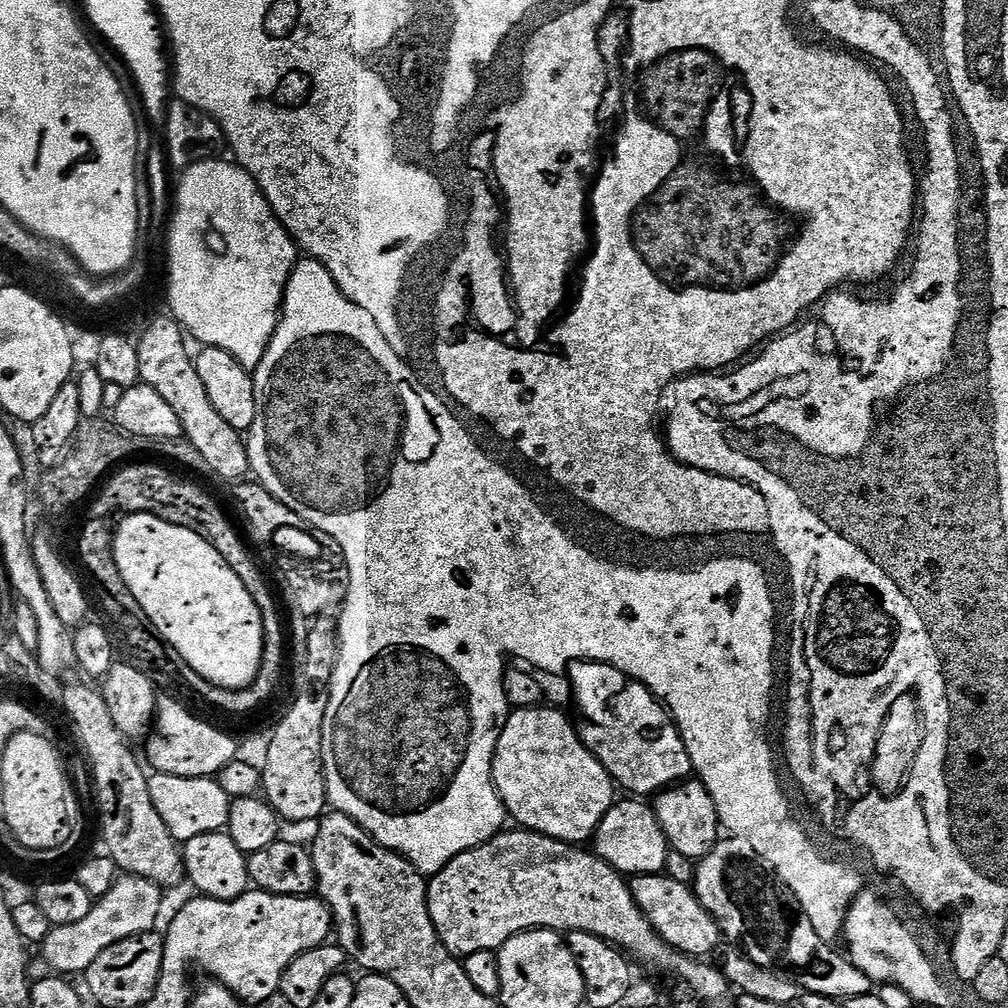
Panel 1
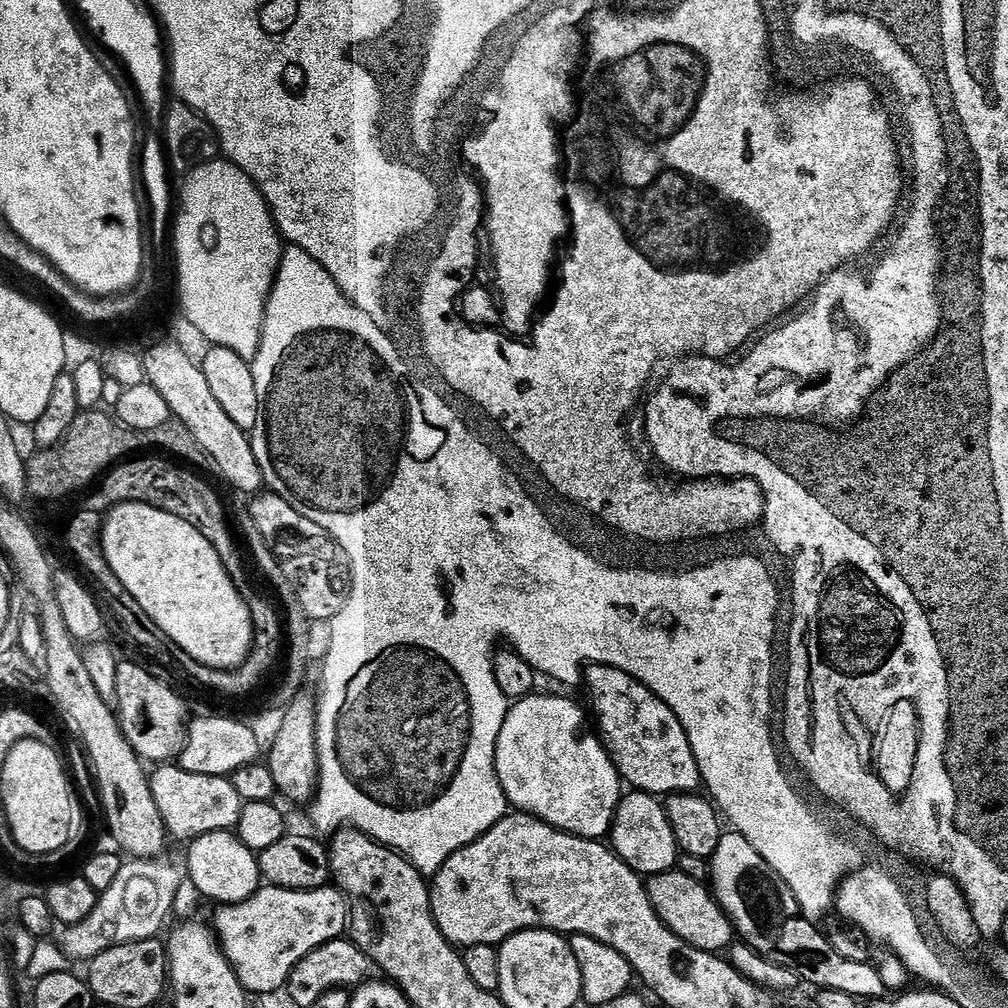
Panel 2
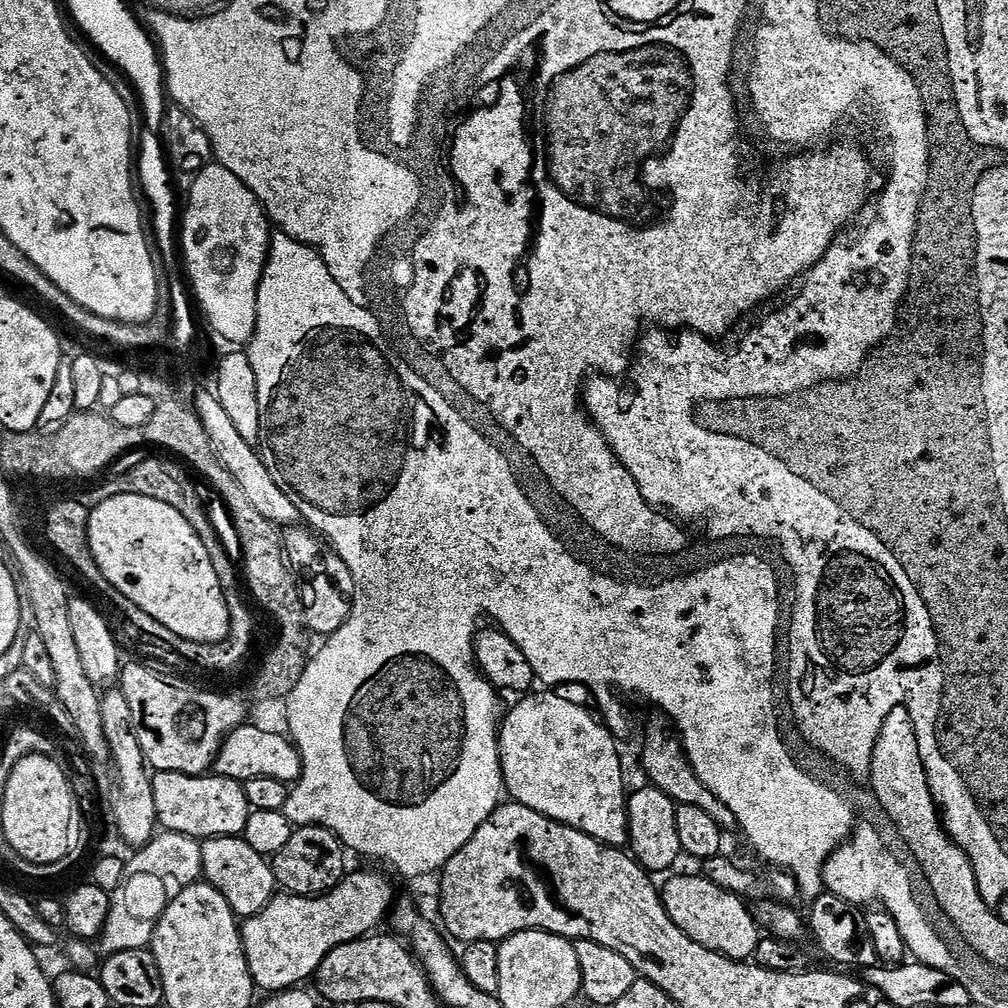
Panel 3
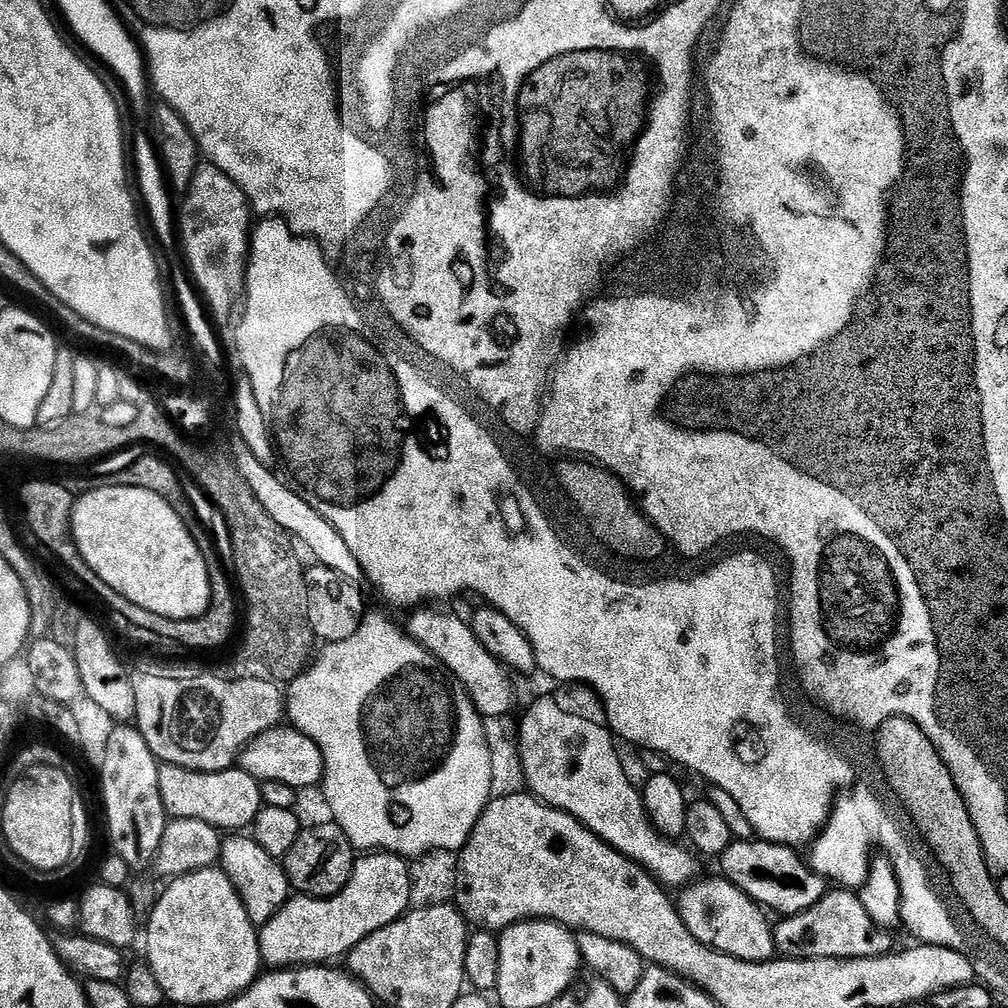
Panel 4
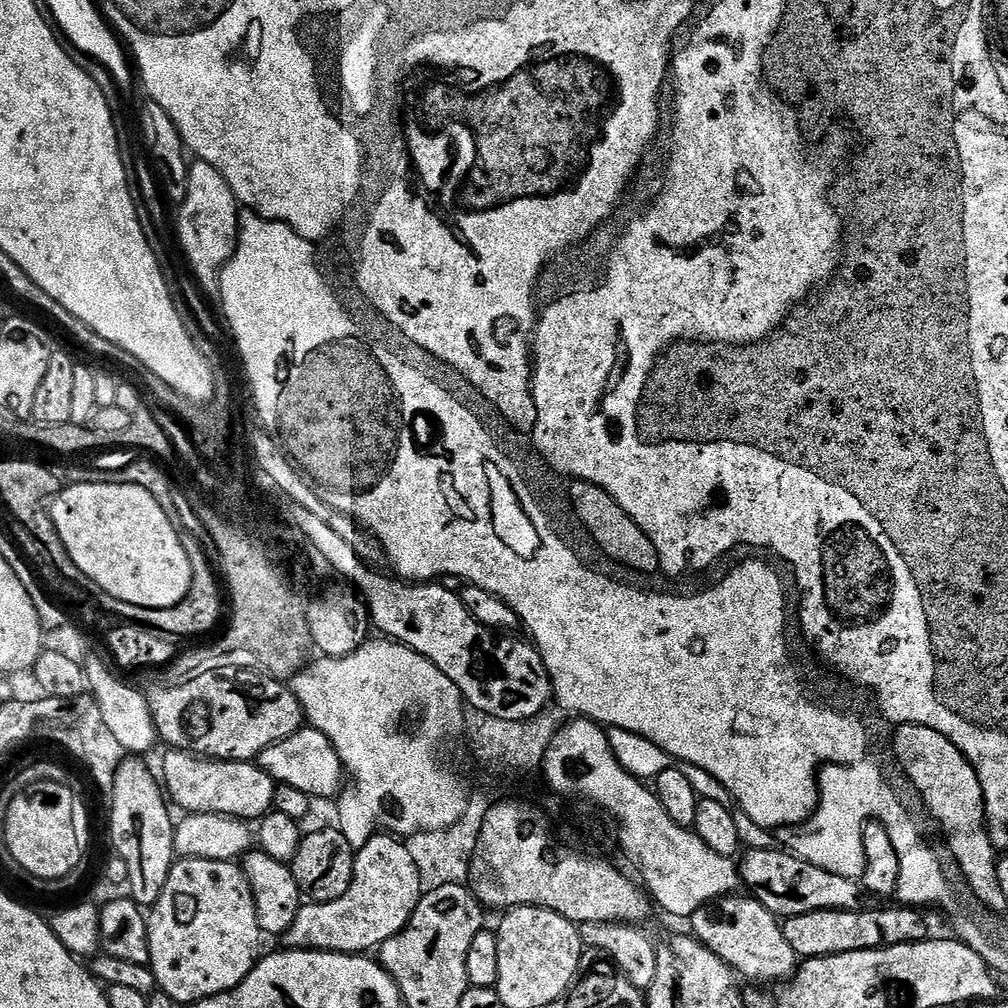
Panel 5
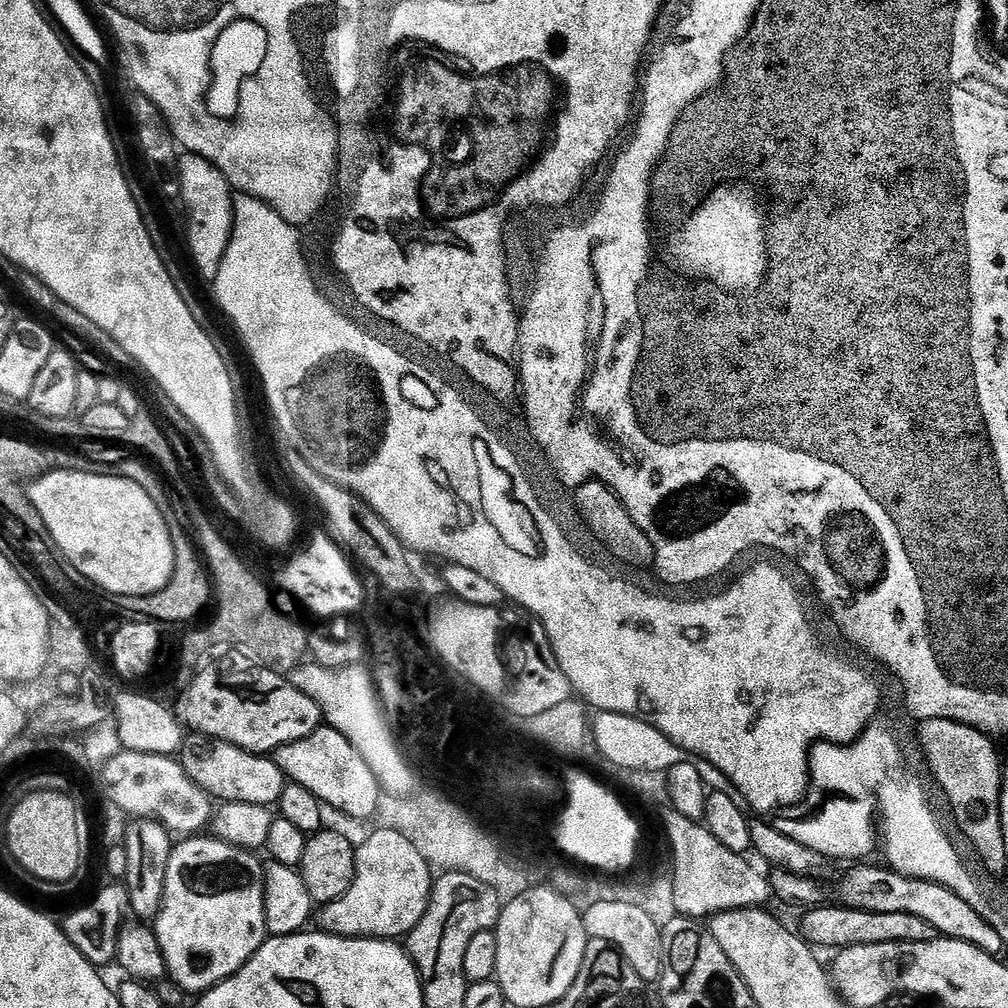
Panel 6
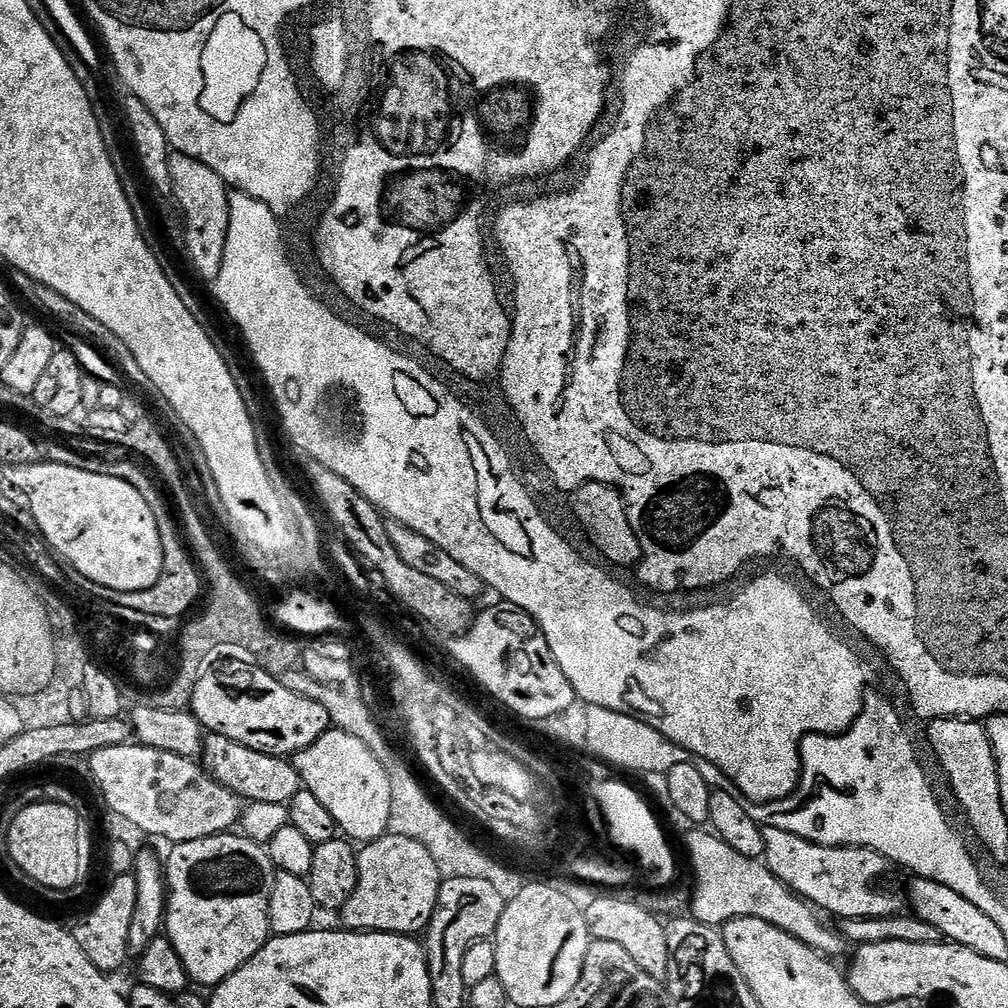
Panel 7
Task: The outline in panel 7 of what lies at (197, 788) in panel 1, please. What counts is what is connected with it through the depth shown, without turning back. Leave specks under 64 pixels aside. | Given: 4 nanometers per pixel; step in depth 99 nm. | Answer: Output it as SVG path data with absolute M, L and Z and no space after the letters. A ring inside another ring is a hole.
M205 735L202 763L206 771L220 784L254 804L274 802L289 805L302 788L295 763L289 762L283 756L271 756L265 752L250 750L250 746L242 746L225 736Z

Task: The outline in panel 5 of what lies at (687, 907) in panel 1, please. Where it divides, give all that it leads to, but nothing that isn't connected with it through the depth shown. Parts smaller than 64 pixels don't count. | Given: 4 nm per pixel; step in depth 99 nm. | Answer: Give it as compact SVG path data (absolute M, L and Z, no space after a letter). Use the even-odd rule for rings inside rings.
M740 895L721 896L718 900L703 904L690 917L691 935L702 941L715 956L722 958L722 962L729 964L741 977L787 981L797 971L798 957L794 950L790 950L790 942L786 942L781 921L751 895Z

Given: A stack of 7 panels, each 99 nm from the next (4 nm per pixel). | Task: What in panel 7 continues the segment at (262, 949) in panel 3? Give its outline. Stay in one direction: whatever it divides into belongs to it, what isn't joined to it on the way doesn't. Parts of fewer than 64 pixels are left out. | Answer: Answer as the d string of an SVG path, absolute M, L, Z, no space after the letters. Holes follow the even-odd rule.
M386 834L377 840L367 841L359 849L356 861L358 886L343 906L343 927L354 932L397 932L399 936L423 933L432 920L442 883L438 862L434 860L430 850L414 838Z

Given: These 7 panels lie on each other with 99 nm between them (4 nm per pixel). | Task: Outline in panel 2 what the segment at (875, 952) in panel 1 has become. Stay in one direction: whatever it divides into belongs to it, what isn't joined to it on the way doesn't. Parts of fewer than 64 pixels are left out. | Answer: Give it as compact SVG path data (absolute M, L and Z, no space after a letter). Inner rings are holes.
M861 866L856 872L850 872L840 881L836 890L835 911L844 920L856 924L867 934L869 941L879 942L891 950L908 968L913 977L926 980L927 985L944 993L952 994L954 976L943 964L942 958L934 954L932 941L920 929L920 920L912 909L910 901L904 897L897 877L879 866Z

